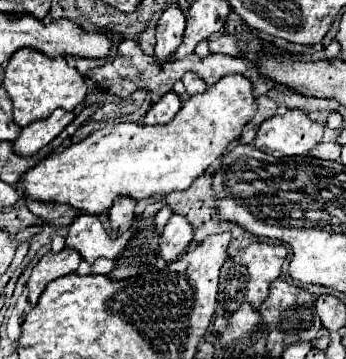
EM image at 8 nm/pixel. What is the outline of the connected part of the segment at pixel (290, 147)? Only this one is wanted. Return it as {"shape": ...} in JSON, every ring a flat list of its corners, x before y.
{"shape":[[287,110,283,116,273,116,265,120,255,136,255,146,275,158,283,156,305,156,309,150,313,150,323,136,323,126,319,122,309,120,309,116,303,110]]}

